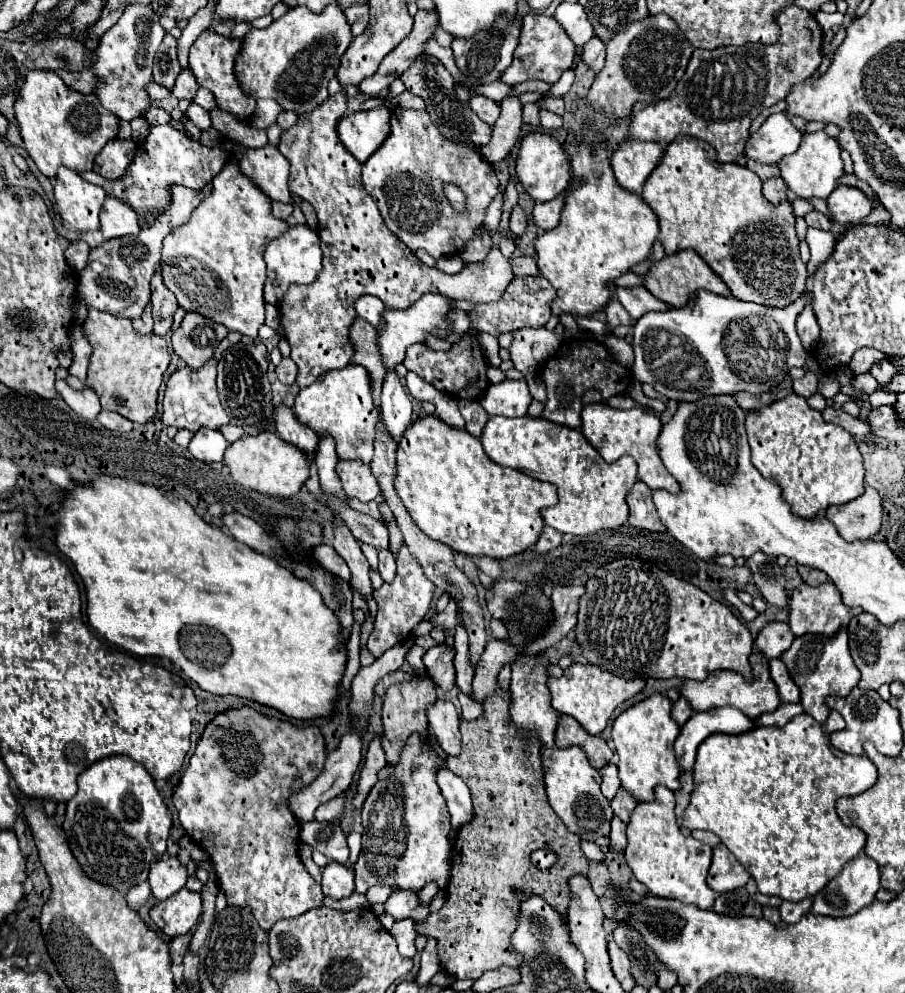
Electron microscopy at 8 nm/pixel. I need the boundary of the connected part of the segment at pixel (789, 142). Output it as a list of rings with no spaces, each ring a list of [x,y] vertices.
[[[784,113],[770,115],[762,127],[750,135],[746,145],[746,157],[760,163],[778,163],[784,155],[796,153],[802,141],[802,131],[792,125]]]

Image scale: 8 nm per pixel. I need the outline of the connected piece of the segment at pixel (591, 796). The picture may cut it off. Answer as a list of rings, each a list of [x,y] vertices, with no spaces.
[[[556,747],[552,749],[552,753],[548,753],[548,759],[550,763],[548,773],[544,775],[544,783],[550,807],[556,811],[556,815],[580,839],[596,841],[600,837],[608,837],[614,813],[608,799],[600,793],[600,781],[602,781],[600,773],[588,763],[584,751],[580,747],[568,747],[568,749]]]

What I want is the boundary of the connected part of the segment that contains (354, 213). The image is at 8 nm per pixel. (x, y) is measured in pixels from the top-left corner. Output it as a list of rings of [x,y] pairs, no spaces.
[[[344,91],[328,97],[320,109],[314,109],[312,113],[304,113],[304,117],[298,117],[292,129],[284,131],[280,137],[280,153],[290,161],[290,193],[306,199],[318,213],[318,237],[320,247],[324,253],[322,271],[310,285],[290,285],[286,295],[282,297],[278,311],[280,321],[286,333],[286,339],[292,347],[292,359],[298,365],[298,387],[304,389],[312,385],[320,375],[332,369],[346,367],[354,357],[354,345],[350,341],[350,327],[356,319],[354,303],[362,295],[374,295],[384,301],[388,309],[406,309],[412,303],[416,303],[426,293],[438,293],[448,297],[450,301],[472,301],[472,303],[490,303],[498,301],[508,287],[508,281],[514,279],[510,261],[500,253],[500,249],[492,249],[484,261],[476,265],[466,265],[460,273],[448,275],[436,267],[426,267],[396,235],[390,233],[386,223],[382,221],[382,215],[372,201],[372,197],[362,187],[360,169],[362,165],[358,161],[352,161],[348,157],[348,151],[344,145],[340,145],[336,137],[336,121],[342,119],[346,111],[346,95]]]

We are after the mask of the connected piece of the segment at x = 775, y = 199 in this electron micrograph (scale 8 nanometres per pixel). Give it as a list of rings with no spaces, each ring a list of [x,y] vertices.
[[[780,177],[764,181],[764,195],[768,197],[770,203],[780,205],[782,201],[786,201],[786,193],[788,193],[788,187],[786,187],[786,183]]]

